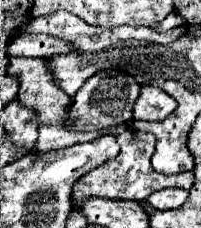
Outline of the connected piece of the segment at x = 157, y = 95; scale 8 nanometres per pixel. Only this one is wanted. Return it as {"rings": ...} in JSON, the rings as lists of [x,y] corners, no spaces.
{"rings":[[[142,86],[134,106],[136,120],[164,120],[176,108],[176,100],[164,90],[154,86]]]}

